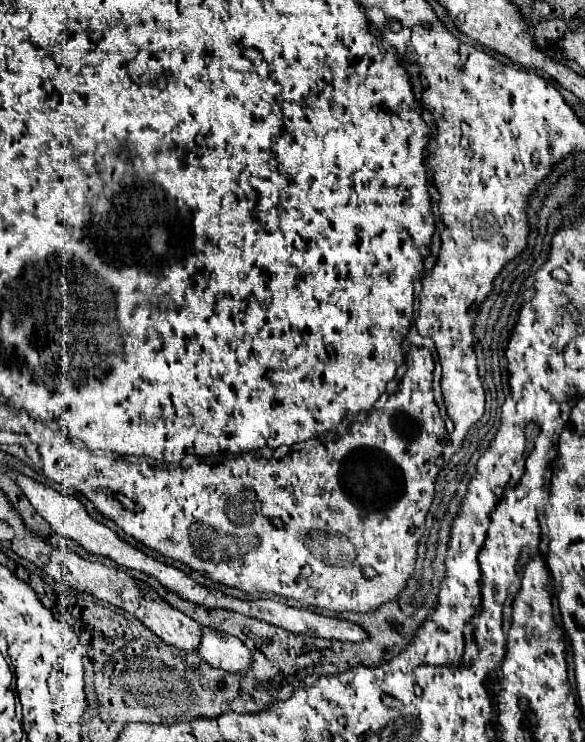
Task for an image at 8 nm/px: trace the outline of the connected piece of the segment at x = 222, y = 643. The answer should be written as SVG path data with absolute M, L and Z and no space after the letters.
M202 628L198 654L214 668L226 672L246 672L252 666L252 654L246 650L242 640L210 628Z

